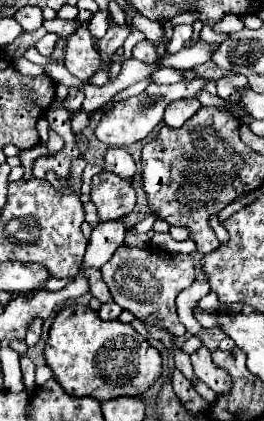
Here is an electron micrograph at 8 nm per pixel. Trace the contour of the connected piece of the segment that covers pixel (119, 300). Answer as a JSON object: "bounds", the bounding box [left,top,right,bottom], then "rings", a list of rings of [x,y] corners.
{"bounds":[101,245,197,339],"rings":[[[121,245],[117,253],[101,267],[103,281],[107,283],[111,297],[125,311],[131,311],[141,323],[169,331],[175,339],[185,335],[185,327],[179,323],[175,299],[177,295],[195,281],[197,269],[191,255],[177,255],[167,251],[147,251]]]}

